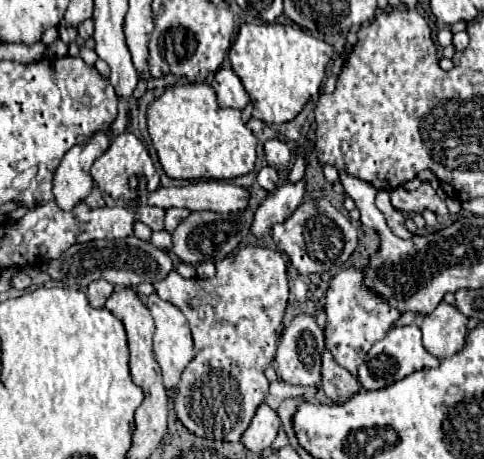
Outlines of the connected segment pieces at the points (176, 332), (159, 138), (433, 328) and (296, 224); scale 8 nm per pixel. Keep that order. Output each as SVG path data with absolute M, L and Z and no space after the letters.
M157 293L147 297L147 307L149 307L149 311L153 315L153 321L155 321L155 327L157 327L155 335L153 335L153 353L155 353L155 359L161 367L161 371L163 371L163 383L165 383L167 389L171 389L179 383L179 377L181 377L183 369L195 357L189 323L185 319L185 315L173 303L163 301Z
M185 83L165 89L165 93L147 107L147 127L161 167L173 179L235 179L253 171L257 147L253 131L241 121L239 109L221 109L217 105L215 91L207 83Z
M439 303L433 313L423 317L421 323L423 345L437 359L455 355L467 337L467 317L449 303Z
M309 199L301 203L287 221L273 225L271 235L277 249L289 257L291 265L301 275L325 273L331 269L335 271L351 257L357 247L355 227L341 211L331 205L329 199Z

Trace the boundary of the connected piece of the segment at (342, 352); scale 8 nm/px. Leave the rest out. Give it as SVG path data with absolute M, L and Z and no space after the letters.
M357 265L333 275L327 289L325 313L327 351L331 351L335 363L345 367L351 375L357 375L357 369L363 363L367 351L373 347L373 343L383 339L401 317L401 313L395 307L391 307L381 295L377 295L369 285L365 285L365 271Z

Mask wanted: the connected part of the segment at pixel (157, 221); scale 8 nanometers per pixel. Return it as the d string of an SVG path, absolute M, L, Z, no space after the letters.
M143 205L143 209L137 209L137 213L139 213L139 221L143 221L147 227L151 227L153 231L163 231L165 209Z

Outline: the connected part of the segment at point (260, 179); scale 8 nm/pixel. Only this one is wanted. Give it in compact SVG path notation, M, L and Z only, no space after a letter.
M263 167L259 173L257 173L257 183L265 189L265 191L273 191L279 183L279 177L277 177L277 171L273 167Z

